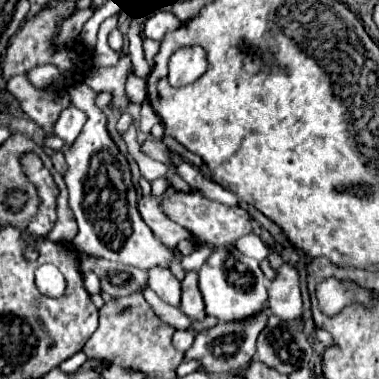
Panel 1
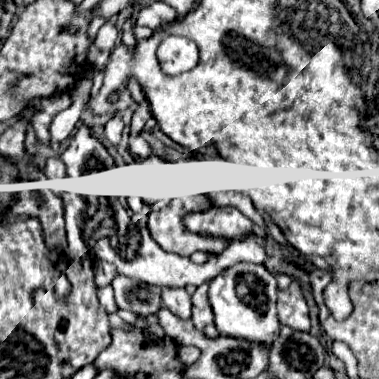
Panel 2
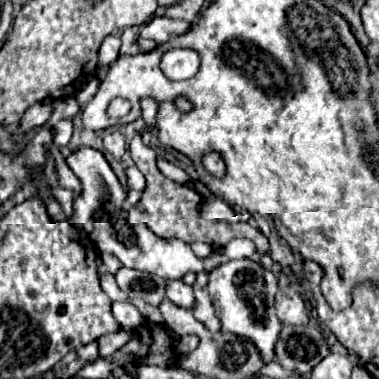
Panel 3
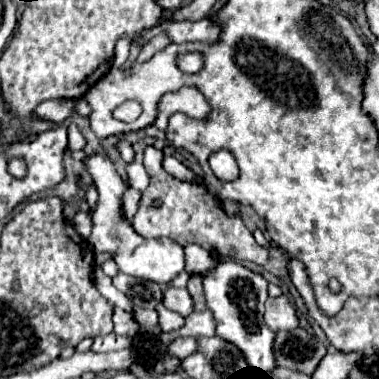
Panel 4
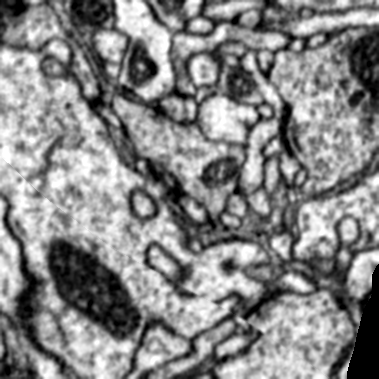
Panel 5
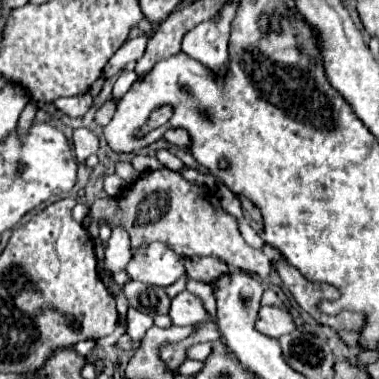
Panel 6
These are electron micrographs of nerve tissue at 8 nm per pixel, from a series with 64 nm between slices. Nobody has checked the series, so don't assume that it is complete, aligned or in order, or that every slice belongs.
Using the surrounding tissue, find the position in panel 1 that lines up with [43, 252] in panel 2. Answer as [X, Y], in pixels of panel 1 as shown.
[53, 241]

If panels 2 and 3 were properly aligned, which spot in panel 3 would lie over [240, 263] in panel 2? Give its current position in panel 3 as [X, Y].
[238, 255]

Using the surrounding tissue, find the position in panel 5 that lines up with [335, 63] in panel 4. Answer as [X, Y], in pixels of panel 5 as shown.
[38, 301]

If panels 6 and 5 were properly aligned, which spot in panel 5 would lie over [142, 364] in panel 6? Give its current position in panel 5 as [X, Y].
[251, 17]

